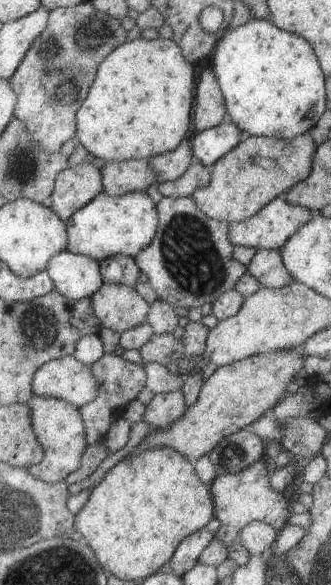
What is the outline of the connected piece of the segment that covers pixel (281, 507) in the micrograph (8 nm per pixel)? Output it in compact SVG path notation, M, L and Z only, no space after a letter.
M260 460L254 461L234 474L223 474L209 484L208 488L214 505L214 516L220 521L215 538L229 547L237 541L237 535L251 520L259 520L281 531L287 522L287 500L283 494L270 486L265 465Z

